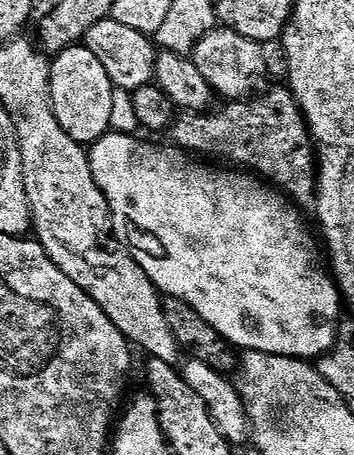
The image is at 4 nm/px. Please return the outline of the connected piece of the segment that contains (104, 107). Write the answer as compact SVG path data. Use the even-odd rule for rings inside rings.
M82 43L71 45L51 58L50 95L52 110L66 135L85 147L91 147L99 137L111 130L110 103L113 84L106 67L98 63L98 55Z

